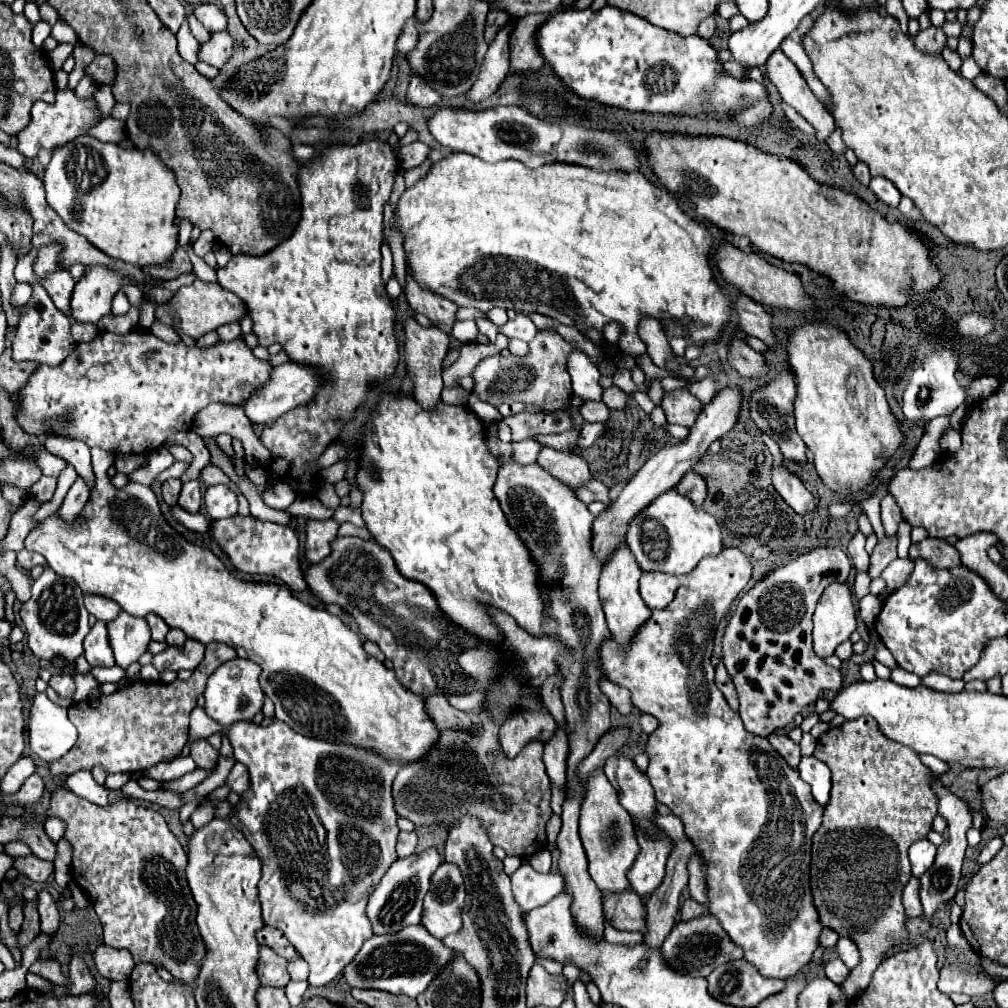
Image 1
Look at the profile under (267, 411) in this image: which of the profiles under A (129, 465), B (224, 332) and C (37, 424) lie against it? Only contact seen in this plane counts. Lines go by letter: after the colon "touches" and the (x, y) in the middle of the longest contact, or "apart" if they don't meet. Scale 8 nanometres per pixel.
A: apart
B: apart
C: touches (258, 388)

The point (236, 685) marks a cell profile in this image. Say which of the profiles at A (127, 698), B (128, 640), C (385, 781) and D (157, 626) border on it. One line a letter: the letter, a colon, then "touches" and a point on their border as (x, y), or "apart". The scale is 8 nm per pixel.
A: touches (214, 671)
B: apart
C: touches (238, 721)
D: apart

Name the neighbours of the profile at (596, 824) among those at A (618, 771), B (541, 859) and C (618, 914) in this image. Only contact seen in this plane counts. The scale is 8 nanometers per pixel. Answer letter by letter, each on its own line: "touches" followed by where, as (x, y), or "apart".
A: touches (616, 793)
B: apart
C: touches (616, 892)

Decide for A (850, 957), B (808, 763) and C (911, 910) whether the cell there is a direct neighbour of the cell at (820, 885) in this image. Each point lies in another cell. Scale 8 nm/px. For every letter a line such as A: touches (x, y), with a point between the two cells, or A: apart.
A: touches (858, 949)
B: touches (830, 776)
C: touches (901, 897)

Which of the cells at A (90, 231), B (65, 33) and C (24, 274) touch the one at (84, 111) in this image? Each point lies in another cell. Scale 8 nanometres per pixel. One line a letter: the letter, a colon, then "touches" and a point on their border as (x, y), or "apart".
A: touches (67, 141)
B: apart
C: apart

